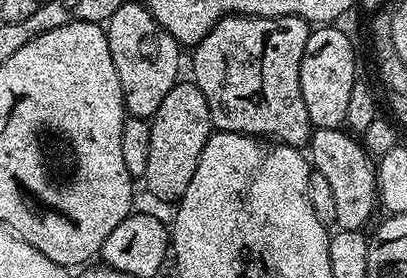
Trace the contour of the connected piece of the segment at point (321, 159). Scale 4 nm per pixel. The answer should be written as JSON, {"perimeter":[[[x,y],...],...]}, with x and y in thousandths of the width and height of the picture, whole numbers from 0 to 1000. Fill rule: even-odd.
{"perimeter":[[[838,457],[776,460],[759,489],[754,558],[769,615],[794,622],[823,705],[828,817],[843,831],[882,831],[916,773],[916,741],[929,741],[926,622],[921,586],[894,525],[855,468]]]}

